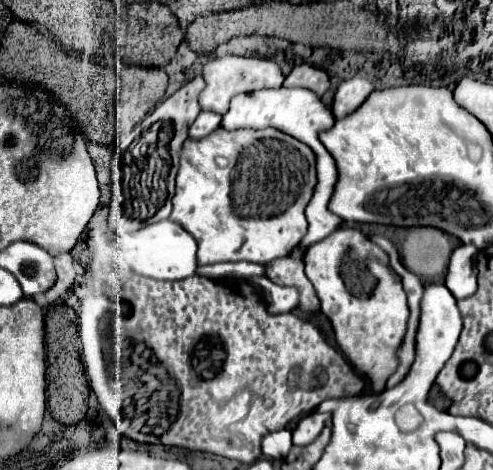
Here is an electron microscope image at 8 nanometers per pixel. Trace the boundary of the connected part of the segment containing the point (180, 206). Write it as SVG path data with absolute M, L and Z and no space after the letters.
M217 128L215 132L211 132L209 136L201 138L201 140L187 140L181 148L181 166L177 172L177 188L175 188L175 196L173 196L173 212L171 212L171 220L177 222L183 230L187 230L195 242L197 242L197 262L199 264L217 264L217 262L235 262L235 260L249 260L249 262L259 262L259 264L267 264L275 258L283 258L289 256L291 248L297 246L303 236L307 234L307 220L305 220L305 206L313 196L313 186L317 184L317 174L315 174L315 156L311 152L309 146L305 146L303 142L295 140L293 136L279 132L275 128L265 128L265 130L235 130L229 132L225 128Z

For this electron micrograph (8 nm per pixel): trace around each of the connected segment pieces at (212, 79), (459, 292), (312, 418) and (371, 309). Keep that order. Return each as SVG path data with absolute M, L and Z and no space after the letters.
M223 56L223 58L209 60L203 68L203 78L205 78L207 86L201 92L201 108L215 110L219 114L225 114L229 110L229 102L235 94L255 92L261 88L279 88L279 86L283 86L283 80L285 80L285 76L281 74L279 66L273 60L241 58L241 56Z
M461 244L453 250L447 274L447 288L457 300L463 300L477 290L477 248L473 244Z
M321 412L307 414L293 430L293 444L297 444L297 446L311 444L311 440L315 440L319 436L319 432L323 430L327 418L329 418L329 414L321 414Z
M341 228L307 248L305 274L317 292L321 312L333 324L341 352L365 374L375 392L383 392L387 378L399 366L397 350L409 320L405 290L401 278L389 266L389 256L359 230Z

